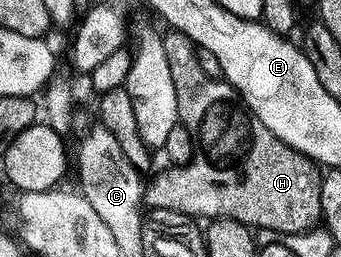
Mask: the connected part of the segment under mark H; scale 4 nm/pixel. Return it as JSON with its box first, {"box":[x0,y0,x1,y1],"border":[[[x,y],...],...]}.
{"box":[145,32,324,236],"border":[[[167,32],[162,35],[165,60],[173,71],[173,88],[177,88],[179,120],[195,141],[192,160],[188,166],[167,170],[145,186],[145,206],[148,211],[176,210],[196,220],[228,218],[251,227],[252,231],[272,230],[277,236],[303,234],[316,229],[324,221],[322,212],[321,170],[311,159],[290,150],[281,139],[273,136],[265,124],[243,103],[237,91],[225,80],[205,76],[201,68],[199,47],[189,36]]]}

